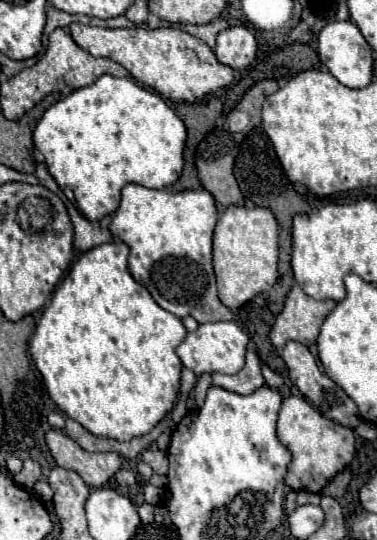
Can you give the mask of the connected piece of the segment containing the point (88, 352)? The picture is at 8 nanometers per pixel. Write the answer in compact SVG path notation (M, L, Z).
M115 239L115 241L111 241L111 243L105 243L105 245L97 245L95 249L89 249L87 253L83 253L83 255L75 261L75 265L71 267L71 271L67 273L67 277L65 277L65 279L59 283L59 287L55 289L53 299L51 299L49 307L45 307L43 317L41 317L41 321L37 323L37 329L35 329L35 333L33 333L31 341L29 341L31 357L33 357L35 365L37 365L39 373L43 375L43 383L45 383L45 387L47 387L49 397L57 403L57 407L59 407L65 415L69 415L71 419L79 421L79 423L81 423L87 431L91 431L93 435L109 437L109 439L117 439L117 441L129 441L129 439L133 439L133 437L147 435L147 433L173 409L173 405L175 405L175 401L177 401L179 381L181 381L181 369L183 369L181 359L179 359L177 353L175 353L175 347L177 347L177 345L185 339L185 335L187 335L187 329L183 327L181 319L175 317L173 313L161 309L161 307L153 301L153 297L149 295L149 291L147 291L143 285L139 285L139 283L131 277L131 273L129 273L129 269L127 269L127 257L129 257L129 247L127 247L123 241L119 241L119 239Z

